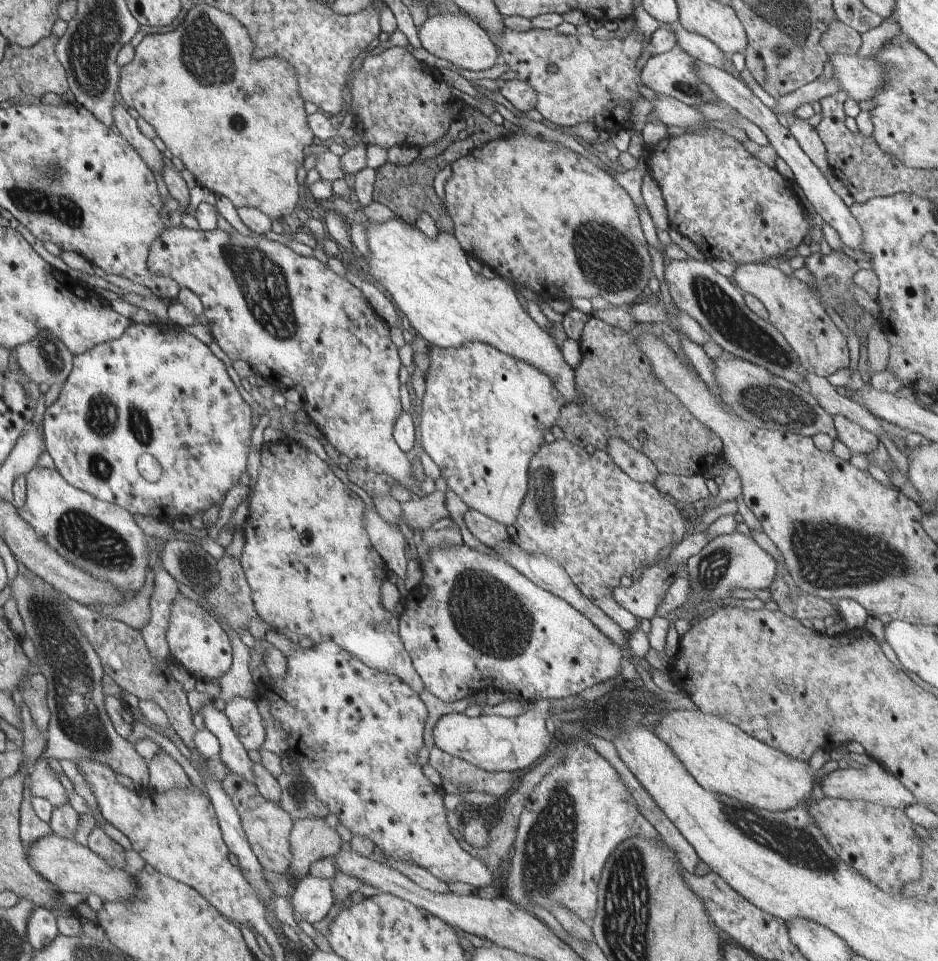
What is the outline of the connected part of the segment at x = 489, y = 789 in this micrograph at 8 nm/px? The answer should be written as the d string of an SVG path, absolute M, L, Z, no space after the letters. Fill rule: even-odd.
M436 746L430 751L429 764L439 772L445 783L484 792L484 794L496 796L500 801L519 778L519 775L506 771L478 769L462 759L450 756Z

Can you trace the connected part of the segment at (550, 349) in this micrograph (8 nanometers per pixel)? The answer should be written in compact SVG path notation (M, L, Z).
M397 216L382 223L367 219L365 225L368 254L361 261L369 279L384 286L417 335L440 348L458 348L472 341L495 346L544 371L566 402L577 402L575 370L564 361L554 340L524 312L514 290L500 276L488 280L470 268L454 232L439 231L436 238L428 238Z

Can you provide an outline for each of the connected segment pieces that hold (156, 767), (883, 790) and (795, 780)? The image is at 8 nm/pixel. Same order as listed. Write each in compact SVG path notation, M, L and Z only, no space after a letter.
M163 750L147 763L150 768L149 787L153 792L166 793L173 789L188 789L191 786L188 775L180 764Z
M871 761L864 770L852 767L846 769L839 768L827 774L821 783L825 796L848 800L860 799L882 805L883 807L902 810L917 802L915 796L900 782L900 779L897 779L879 762Z
M669 708L660 715L654 730L706 790L732 797L750 808L767 811L795 809L802 800L811 796L815 772L807 762L768 746L722 717L704 714L700 710Z

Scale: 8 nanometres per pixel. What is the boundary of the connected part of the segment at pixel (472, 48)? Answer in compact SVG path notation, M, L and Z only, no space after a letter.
M438 12L437 15L428 17L420 26L418 35L422 46L430 54L438 56L440 60L452 62L454 66L460 66L464 70L484 72L501 61L497 46L491 41L487 31L466 13Z

